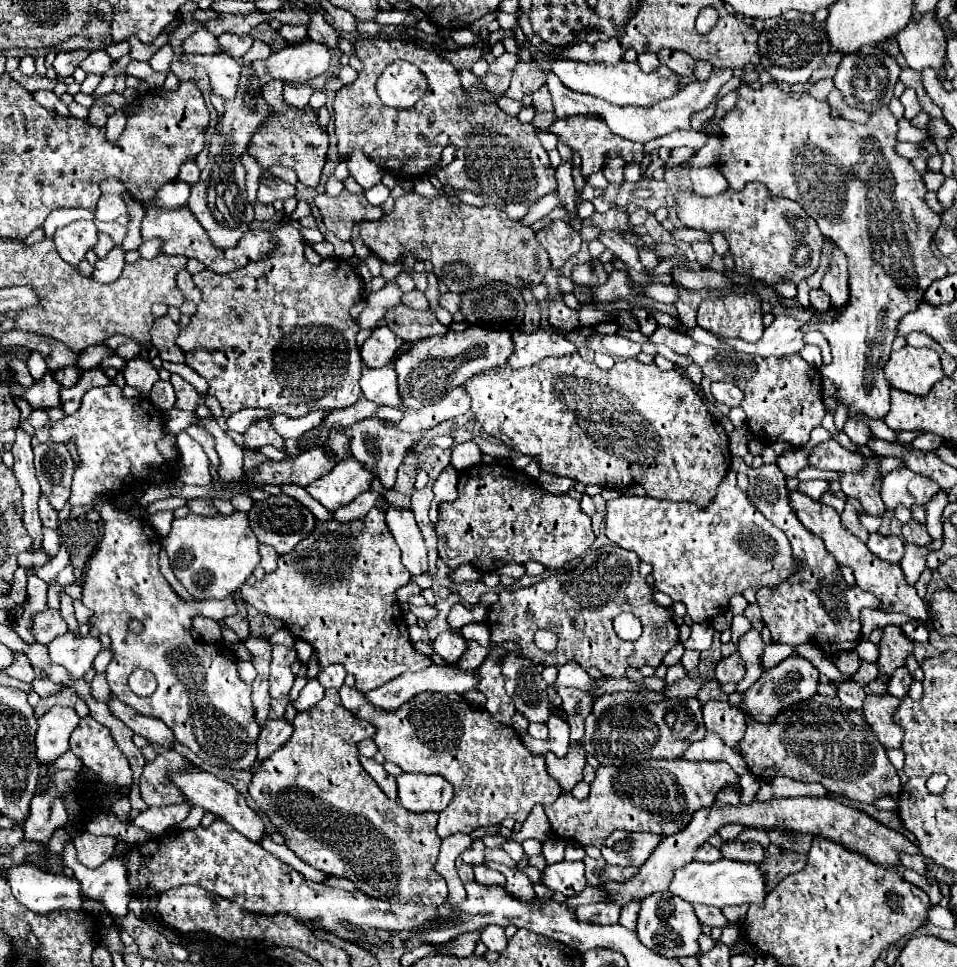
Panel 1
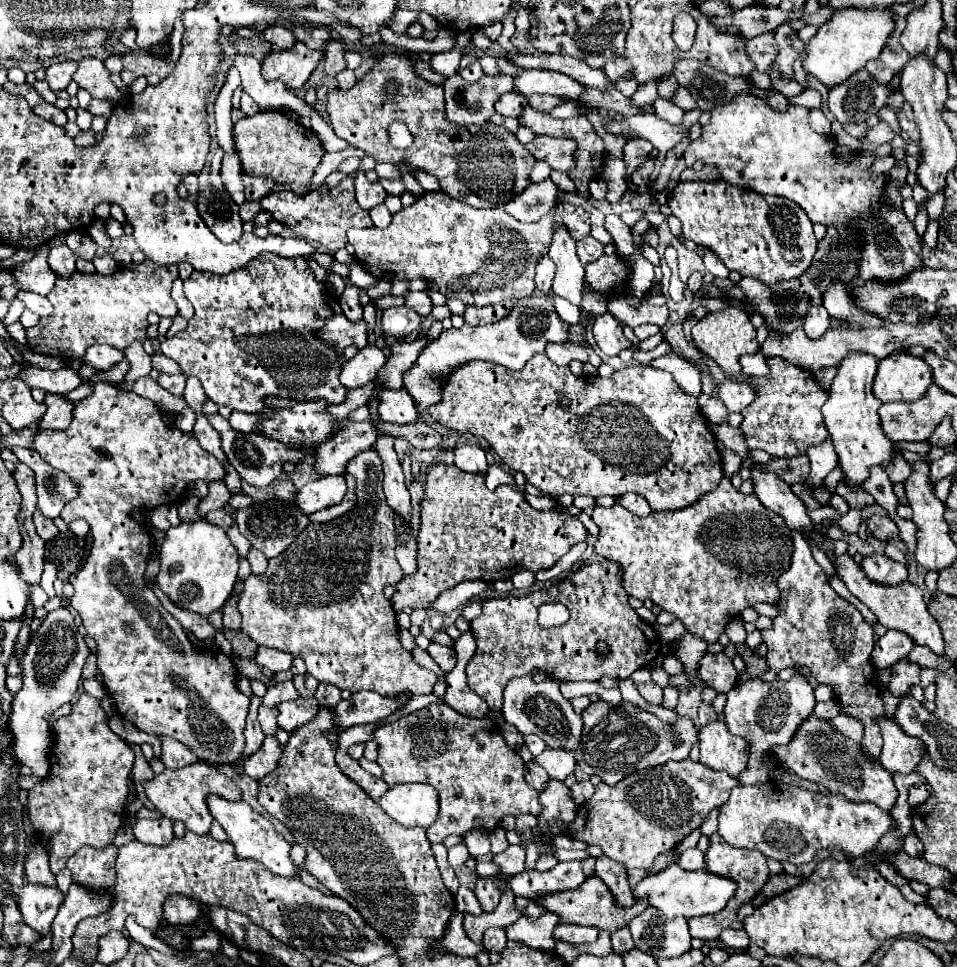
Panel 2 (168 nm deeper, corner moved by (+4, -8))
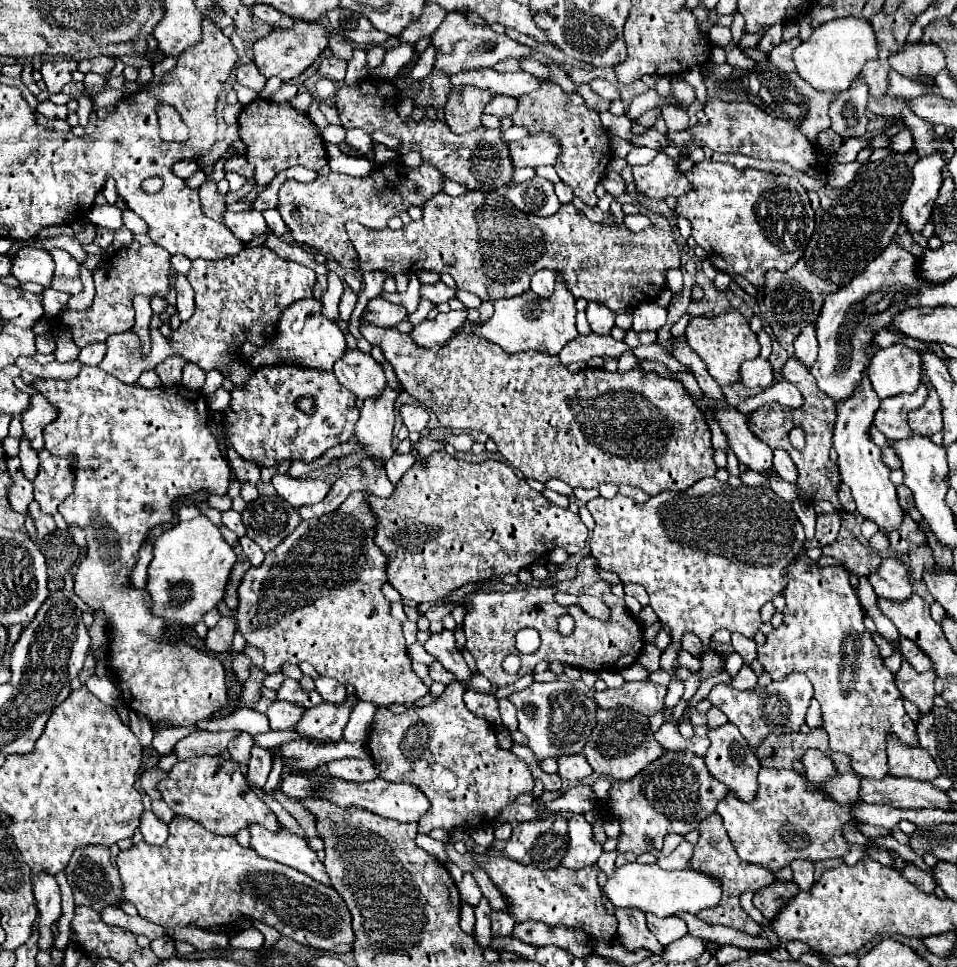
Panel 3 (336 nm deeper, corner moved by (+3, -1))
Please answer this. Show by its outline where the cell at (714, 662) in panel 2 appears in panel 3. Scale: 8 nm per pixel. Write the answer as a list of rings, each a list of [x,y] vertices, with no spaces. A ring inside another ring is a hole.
[[[685,633],[683,639],[681,639],[681,645],[683,645],[683,649],[689,651],[691,655],[697,655],[697,657],[703,655],[703,653],[701,653],[701,641],[699,641],[699,637],[693,635],[693,633]]]

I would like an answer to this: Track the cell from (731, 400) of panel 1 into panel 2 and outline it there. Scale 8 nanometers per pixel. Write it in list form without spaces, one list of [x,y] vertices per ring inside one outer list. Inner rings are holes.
[[[726,380],[718,386],[718,398],[724,402],[728,412],[742,412],[754,400],[754,390],[750,384]]]

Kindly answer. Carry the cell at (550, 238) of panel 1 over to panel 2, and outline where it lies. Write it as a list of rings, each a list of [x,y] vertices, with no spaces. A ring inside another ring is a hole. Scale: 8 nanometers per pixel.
[[[542,256],[536,264],[536,288],[542,292],[548,292],[552,288],[552,280],[556,274],[556,266],[550,260],[550,256]]]

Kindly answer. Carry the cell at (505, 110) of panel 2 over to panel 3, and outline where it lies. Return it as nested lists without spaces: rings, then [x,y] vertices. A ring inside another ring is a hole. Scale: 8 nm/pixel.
[[[497,95],[485,105],[485,113],[487,115],[495,115],[499,119],[511,117],[515,109],[517,109],[517,101],[513,97],[505,97],[505,95]]]

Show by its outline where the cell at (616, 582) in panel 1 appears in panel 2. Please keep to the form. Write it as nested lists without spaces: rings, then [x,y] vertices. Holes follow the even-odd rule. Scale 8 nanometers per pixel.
[[[592,554],[578,572],[568,574],[568,578],[554,582],[550,588],[536,590],[528,596],[484,600],[482,614],[474,618],[470,626],[478,648],[466,666],[468,686],[486,700],[492,712],[500,712],[502,690],[508,680],[514,676],[528,676],[532,668],[544,670],[558,682],[600,680],[602,676],[626,680],[638,668],[650,666],[662,650],[656,630],[628,604],[624,570],[598,554]],[[546,602],[564,604],[570,610],[570,620],[558,628],[540,628],[536,616],[538,608]],[[598,640],[610,646],[606,660],[596,656]]]

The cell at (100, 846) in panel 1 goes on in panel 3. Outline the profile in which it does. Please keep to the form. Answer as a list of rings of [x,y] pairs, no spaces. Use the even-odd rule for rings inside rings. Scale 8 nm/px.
[[[89,845],[89,847],[81,847],[73,853],[69,865],[65,867],[65,875],[67,875],[67,881],[73,889],[77,905],[85,905],[95,911],[121,905],[121,879],[119,879],[119,871],[115,865],[117,855],[119,855],[117,845],[113,845],[113,847]],[[111,851],[113,851],[113,857],[111,857]]]

